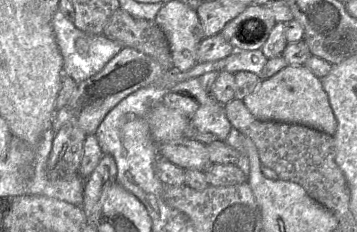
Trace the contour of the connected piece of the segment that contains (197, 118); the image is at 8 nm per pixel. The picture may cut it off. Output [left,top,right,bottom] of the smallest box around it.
[190,98,232,142]

